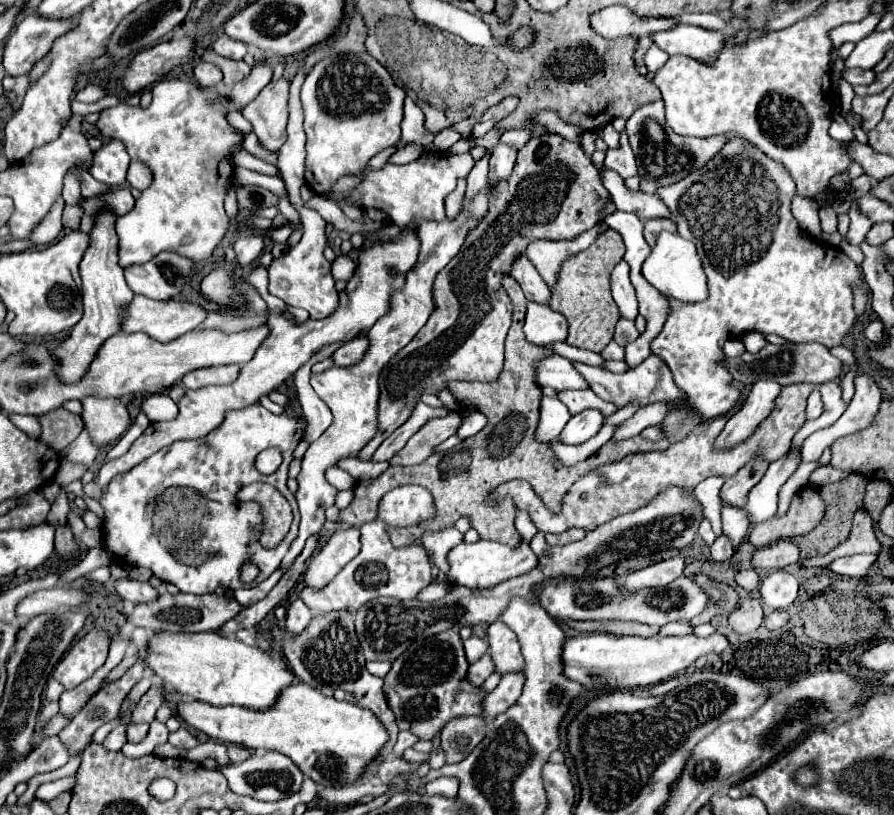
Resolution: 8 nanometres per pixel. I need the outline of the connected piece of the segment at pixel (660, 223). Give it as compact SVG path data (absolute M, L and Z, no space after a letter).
M662 217L662 219L650 219L646 221L644 225L644 237L646 237L646 243L650 247L654 247L654 241L658 237L660 231L670 231L670 233L676 233L676 223L670 219L670 217Z

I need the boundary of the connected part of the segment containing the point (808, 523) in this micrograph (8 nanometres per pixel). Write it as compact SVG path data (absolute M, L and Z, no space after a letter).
M802 487L796 491L786 515L766 519L764 523L754 523L750 527L748 541L756 547L764 547L780 539L806 535L821 522L825 514L825 504L820 502L823 503L814 487Z

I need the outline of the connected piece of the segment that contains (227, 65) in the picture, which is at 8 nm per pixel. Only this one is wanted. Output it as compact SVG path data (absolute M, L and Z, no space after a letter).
M206 49L200 55L200 61L210 61L210 63L218 65L222 69L222 73L224 73L224 83L226 85L238 83L240 79L244 79L252 71L252 67L246 61L242 61L242 59L234 61L234 59L228 59L228 57L220 57L220 55L216 55L214 49Z

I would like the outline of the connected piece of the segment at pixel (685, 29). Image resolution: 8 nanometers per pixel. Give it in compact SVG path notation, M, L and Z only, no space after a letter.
M676 25L666 31L652 33L650 39L668 55L688 55L694 59L710 61L724 47L720 31L706 31L694 25Z

